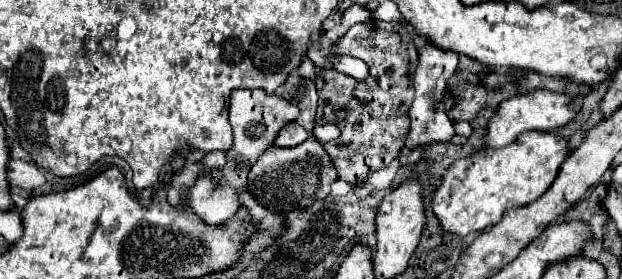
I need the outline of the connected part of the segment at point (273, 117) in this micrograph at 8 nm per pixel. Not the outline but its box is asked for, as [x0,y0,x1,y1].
[189,89,299,225]

